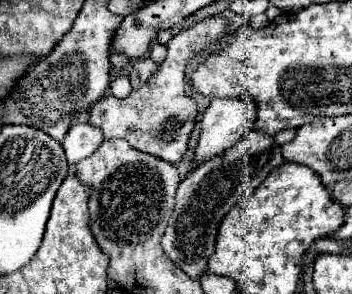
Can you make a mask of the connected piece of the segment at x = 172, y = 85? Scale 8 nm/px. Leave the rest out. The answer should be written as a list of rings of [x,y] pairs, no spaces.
[[[221,17],[203,19],[201,23],[181,31],[173,43],[167,45],[167,59],[159,67],[157,75],[149,79],[141,89],[131,91],[129,97],[117,99],[105,95],[91,107],[89,123],[99,127],[105,139],[125,139],[137,151],[155,155],[169,163],[179,163],[187,151],[187,141],[195,125],[197,103],[185,93],[185,65],[197,51],[205,51],[213,41],[227,35],[227,21]]]

